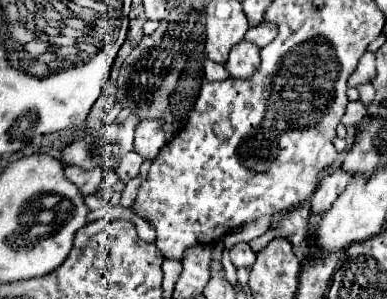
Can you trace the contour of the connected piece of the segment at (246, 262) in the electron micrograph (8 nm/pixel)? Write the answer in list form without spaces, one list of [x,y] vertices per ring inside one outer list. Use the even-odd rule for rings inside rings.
[[[235,244],[235,246],[229,250],[229,254],[231,254],[231,262],[233,262],[235,266],[245,266],[245,268],[249,268],[249,266],[255,262],[255,258],[257,258],[249,244]]]

